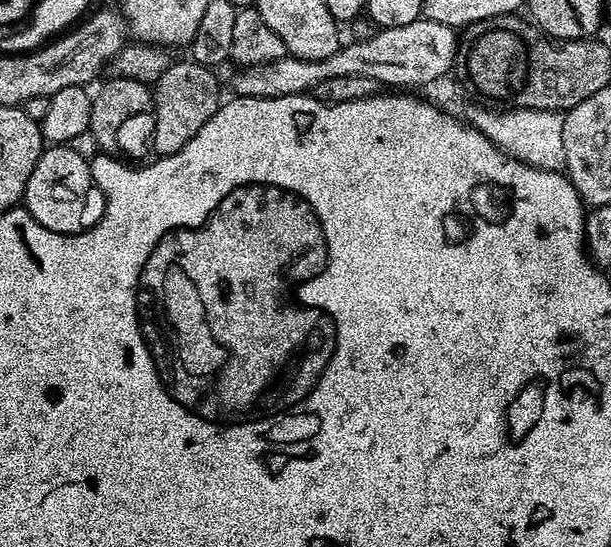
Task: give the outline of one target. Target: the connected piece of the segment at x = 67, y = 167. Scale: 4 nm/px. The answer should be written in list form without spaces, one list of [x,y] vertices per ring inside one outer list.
[[[47,146],[44,147],[41,158],[37,158],[33,174],[29,174],[22,203],[27,212],[33,214],[33,218],[49,230],[64,234],[81,232],[84,229],[81,210],[84,208],[85,194],[91,187],[91,166],[88,160],[81,158],[81,154],[77,154],[77,150],[70,146]]]

